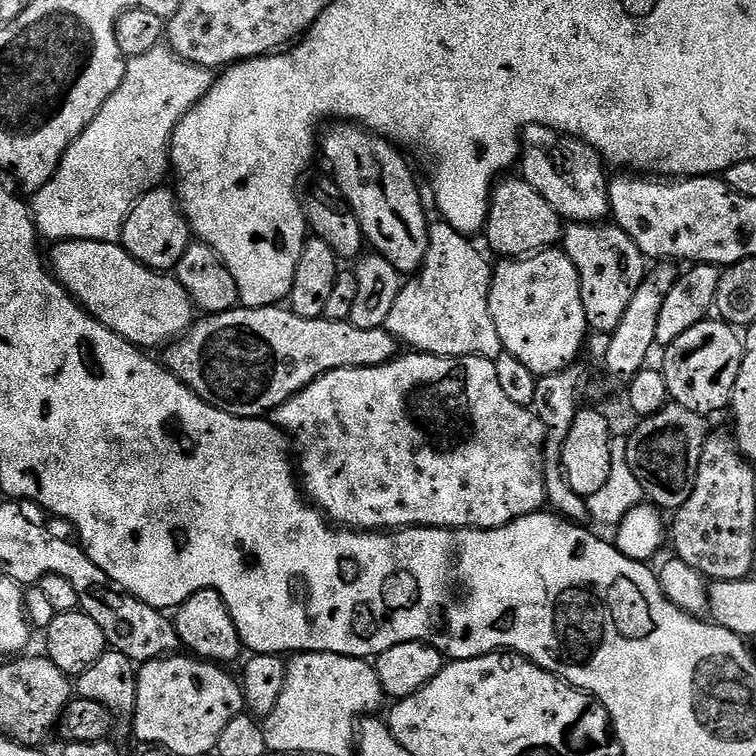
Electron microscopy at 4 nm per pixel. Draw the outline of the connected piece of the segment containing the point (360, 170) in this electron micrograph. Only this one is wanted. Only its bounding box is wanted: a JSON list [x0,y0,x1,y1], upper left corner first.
[322,122,430,274]

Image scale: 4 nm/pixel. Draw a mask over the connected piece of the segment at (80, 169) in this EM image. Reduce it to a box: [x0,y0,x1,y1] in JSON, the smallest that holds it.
[30,46,213,242]

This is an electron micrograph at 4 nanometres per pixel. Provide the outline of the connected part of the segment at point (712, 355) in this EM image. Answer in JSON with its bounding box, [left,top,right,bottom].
[662,318,744,418]

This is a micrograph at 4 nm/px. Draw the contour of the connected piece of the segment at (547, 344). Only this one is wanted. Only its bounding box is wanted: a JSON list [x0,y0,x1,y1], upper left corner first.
[489,246,590,378]

